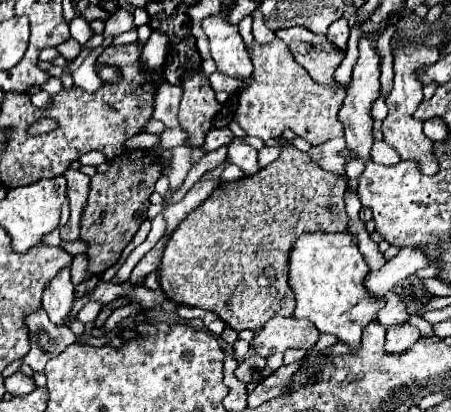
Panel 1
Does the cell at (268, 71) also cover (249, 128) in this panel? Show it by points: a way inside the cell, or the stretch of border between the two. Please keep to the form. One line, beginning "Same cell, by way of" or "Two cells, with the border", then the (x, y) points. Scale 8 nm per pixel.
Same cell, by way of (262, 120)

